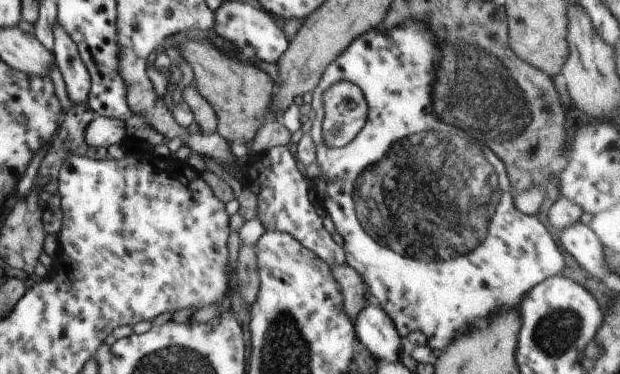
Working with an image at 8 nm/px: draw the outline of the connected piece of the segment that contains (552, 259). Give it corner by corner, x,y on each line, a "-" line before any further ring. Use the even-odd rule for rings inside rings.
407,19
404,23
390,28
387,32
371,29
358,36
327,66
308,99
313,110
311,115
313,125
309,134
316,148
316,163
321,170
325,170
321,173
323,178
329,180
325,184
323,206
327,215
334,222
336,232
339,232
343,237
342,249
346,256
346,263
363,277
372,292
373,300
387,313
401,337
408,336
413,331
422,332
433,350
443,352
455,338
461,338
461,334
465,334
467,330
481,328
481,326
489,324
493,312
511,311
516,308
522,298
536,284
543,282
546,278
561,274
565,268
565,261
563,261
563,254
555,243
555,239
537,216
523,214
515,206
513,188
510,185
506,166
500,157
494,152
489,152
489,148
483,148
483,144
479,144
479,140
475,140
475,136
471,136
471,132
463,132
461,128
455,128
453,124
445,124
445,122
435,118
433,102
431,102
431,86
435,82
435,64
439,64
439,58
441,58
441,50
437,48
436,34
419,19
-
339,81
358,84
368,104
368,117
361,132
350,143
347,143
343,148
329,148
322,137
324,112
322,94
332,84

